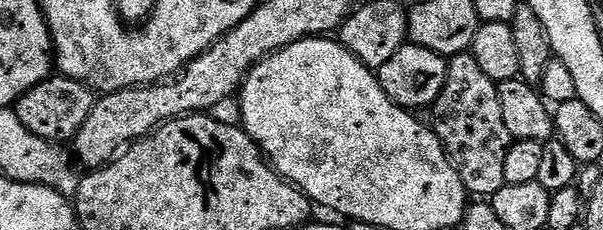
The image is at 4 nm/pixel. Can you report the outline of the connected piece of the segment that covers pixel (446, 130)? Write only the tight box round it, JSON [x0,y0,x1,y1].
[432,54,512,196]

